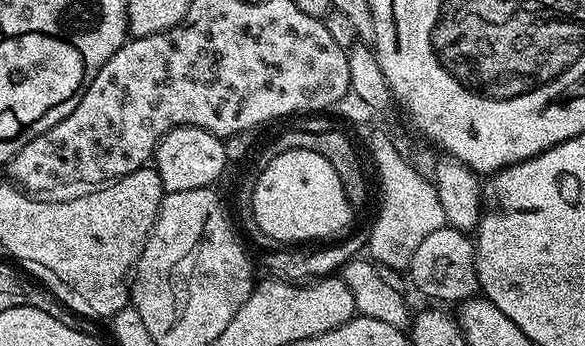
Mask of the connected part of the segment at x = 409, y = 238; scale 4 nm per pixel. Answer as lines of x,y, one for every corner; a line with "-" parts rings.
373,135
369,139
369,151
381,178
381,208
377,220
368,228
368,254
372,262
382,268
404,272
415,254
415,249
429,233
446,226
443,207
439,205
436,186
425,179
401,156
401,151
385,135

